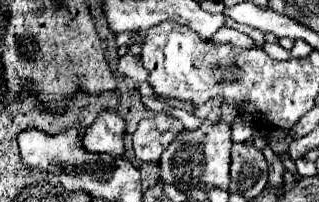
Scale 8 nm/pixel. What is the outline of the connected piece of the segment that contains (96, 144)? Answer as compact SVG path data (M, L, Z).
M101 112L97 122L87 128L83 136L83 148L93 154L123 156L125 122L115 112Z

